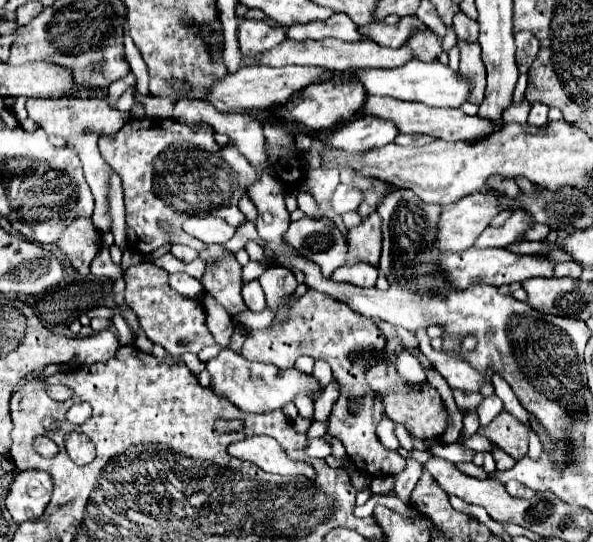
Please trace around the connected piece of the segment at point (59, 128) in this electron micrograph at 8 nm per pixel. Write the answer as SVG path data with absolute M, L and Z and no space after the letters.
M29 98L27 100L27 112L29 118L45 128L47 134L51 136L61 136L69 148L73 148L83 164L85 170L85 180L93 192L95 198L95 214L93 214L93 224L97 224L99 232L109 232L111 230L111 220L107 214L107 186L109 186L109 174L111 168L105 164L97 150L97 140L105 134L105 130L121 130L125 122L129 120L129 112L113 110L107 106L103 98Z

